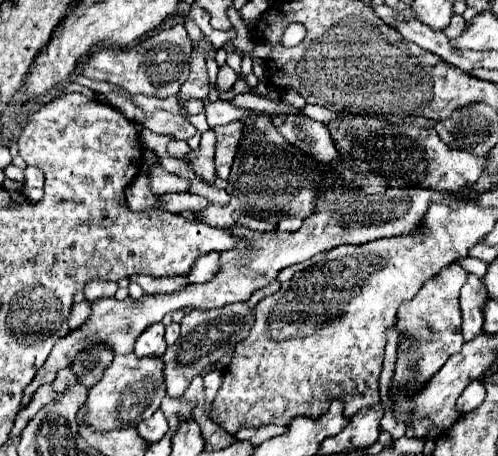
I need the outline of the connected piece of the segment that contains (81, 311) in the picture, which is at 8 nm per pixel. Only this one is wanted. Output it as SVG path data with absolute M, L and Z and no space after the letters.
M81 302L73 306L73 316L69 318L69 326L71 330L77 330L81 324L85 324L91 316L91 304L89 302Z

